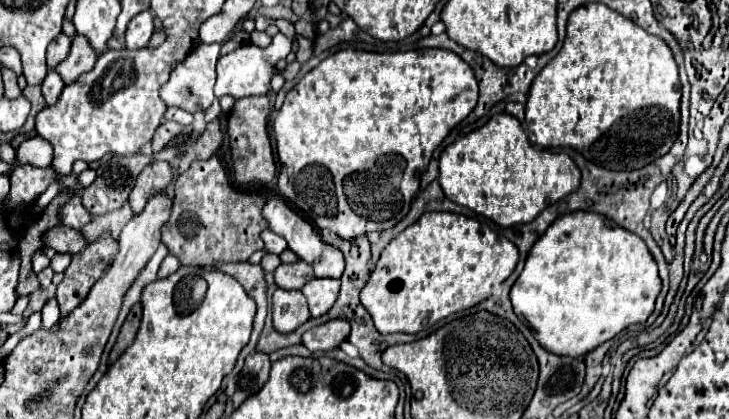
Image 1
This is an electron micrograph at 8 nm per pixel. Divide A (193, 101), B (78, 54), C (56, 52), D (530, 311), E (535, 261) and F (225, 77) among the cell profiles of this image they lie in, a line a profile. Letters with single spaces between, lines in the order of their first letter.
A
B
C
D E
F

